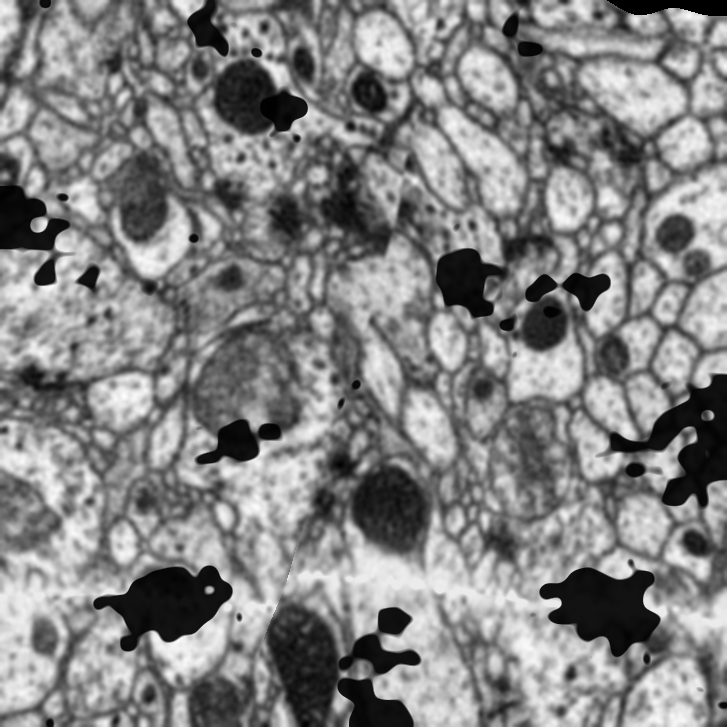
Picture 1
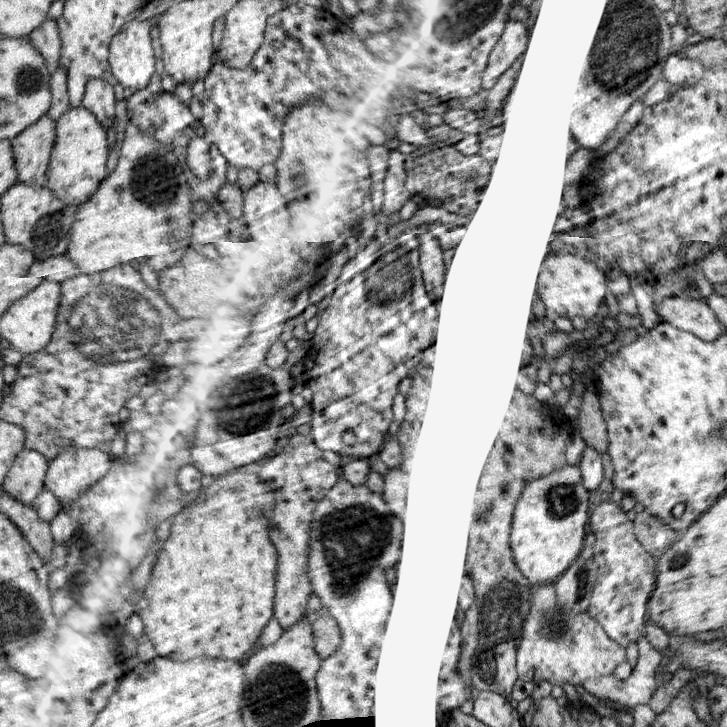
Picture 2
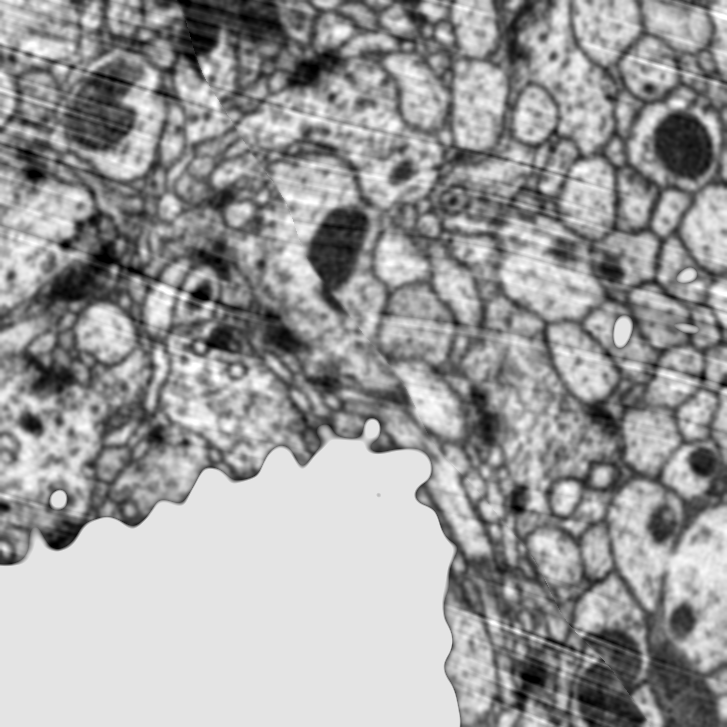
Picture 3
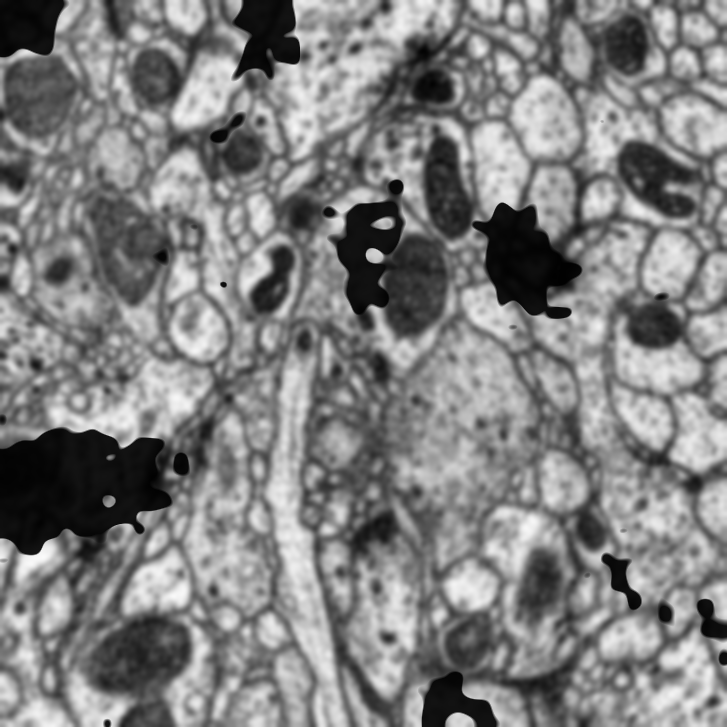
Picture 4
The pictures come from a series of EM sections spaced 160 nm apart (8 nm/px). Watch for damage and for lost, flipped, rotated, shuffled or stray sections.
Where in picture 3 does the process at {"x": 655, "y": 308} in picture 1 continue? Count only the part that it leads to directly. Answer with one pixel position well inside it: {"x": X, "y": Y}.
{"x": 674, "y": 204}

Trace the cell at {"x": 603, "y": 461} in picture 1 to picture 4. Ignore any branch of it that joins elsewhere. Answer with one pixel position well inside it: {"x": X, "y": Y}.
{"x": 650, "y": 420}

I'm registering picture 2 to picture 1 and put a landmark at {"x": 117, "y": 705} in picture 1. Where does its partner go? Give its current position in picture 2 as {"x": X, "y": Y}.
{"x": 589, "y": 609}

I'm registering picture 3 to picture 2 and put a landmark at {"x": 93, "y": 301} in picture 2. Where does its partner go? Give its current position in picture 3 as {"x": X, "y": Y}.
{"x": 524, "y": 335}

